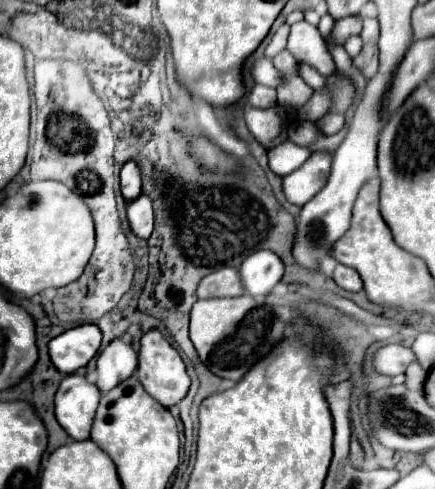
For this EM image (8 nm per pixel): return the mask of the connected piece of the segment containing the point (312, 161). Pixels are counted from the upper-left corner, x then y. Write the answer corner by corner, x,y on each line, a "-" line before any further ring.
317,152
313,154
301,168
283,178
283,194
287,202
295,206
303,206
309,202
327,182
331,170
333,154

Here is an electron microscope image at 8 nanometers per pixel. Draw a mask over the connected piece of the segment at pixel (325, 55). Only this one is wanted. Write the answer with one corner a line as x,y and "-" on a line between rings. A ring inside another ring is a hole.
305,20
295,22
291,26
287,50
295,56
297,62
307,62
317,72
319,72
319,66
335,66
319,30

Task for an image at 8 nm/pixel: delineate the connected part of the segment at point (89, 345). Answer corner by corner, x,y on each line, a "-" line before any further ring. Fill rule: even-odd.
95,324
75,326
49,342
49,356
61,374
73,374
89,364
101,346
101,332

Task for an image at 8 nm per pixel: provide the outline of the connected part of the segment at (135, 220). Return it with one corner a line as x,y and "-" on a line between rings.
137,196
135,200
127,202
127,218
131,224
131,230
141,236
149,238
153,232
153,206
149,196

